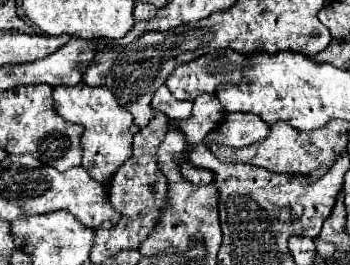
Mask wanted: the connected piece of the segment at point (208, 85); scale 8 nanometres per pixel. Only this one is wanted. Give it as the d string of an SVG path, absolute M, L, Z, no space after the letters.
M238 52L204 54L192 62L178 64L166 86L178 100L196 100L200 94L214 94L218 84L240 82L246 56Z

